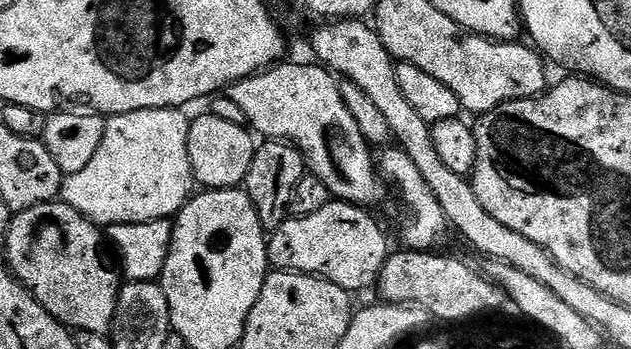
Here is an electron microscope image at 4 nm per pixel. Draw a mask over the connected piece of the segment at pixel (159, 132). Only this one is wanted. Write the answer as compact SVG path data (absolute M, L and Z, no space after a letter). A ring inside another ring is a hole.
M176 108L110 115L105 136L101 136L101 148L97 148L93 160L89 160L89 165L81 168L81 172L64 177L61 201L100 228L117 224L145 224L162 218L174 219L197 186L189 164L189 128L192 119L183 114L186 113Z

